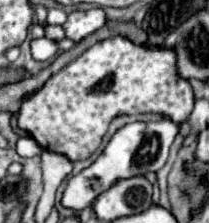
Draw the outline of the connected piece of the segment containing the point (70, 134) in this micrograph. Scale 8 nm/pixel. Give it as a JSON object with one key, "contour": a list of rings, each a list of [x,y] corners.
{"contour":[[[113,36],[109,40],[97,42],[77,60],[67,64],[59,74],[53,74],[41,90],[27,98],[19,108],[19,128],[33,134],[41,148],[59,152],[71,162],[89,158],[101,144],[103,134],[107,132],[109,122],[121,114],[163,114],[173,122],[181,124],[189,118],[193,110],[193,92],[187,80],[177,76],[175,52],[165,48],[147,48],[137,46],[125,36]]]}

